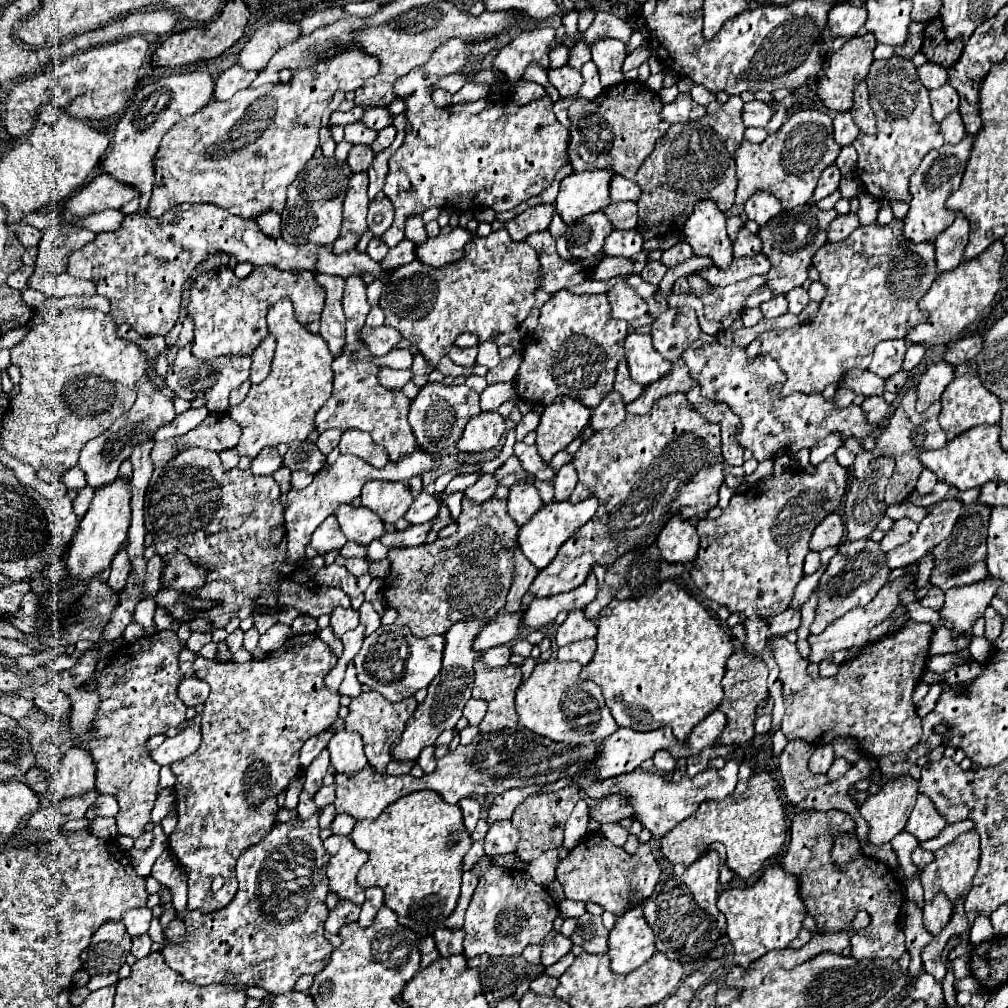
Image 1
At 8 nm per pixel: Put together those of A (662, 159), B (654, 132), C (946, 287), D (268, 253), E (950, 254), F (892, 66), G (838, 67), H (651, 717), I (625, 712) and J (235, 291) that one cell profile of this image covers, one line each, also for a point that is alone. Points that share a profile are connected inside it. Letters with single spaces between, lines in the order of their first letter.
A
B
C
D
E
F
G
H I
J

